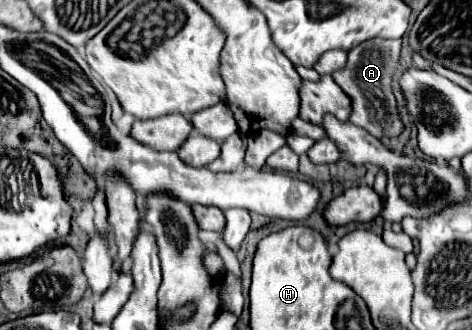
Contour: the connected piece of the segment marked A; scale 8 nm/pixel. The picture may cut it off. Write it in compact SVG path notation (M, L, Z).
M370 39L362 45L348 51L346 65L334 73L338 85L350 93L350 99L354 101L354 113L350 117L350 123L366 129L374 137L398 137L404 129L398 103L392 93L392 77L394 69L400 65L400 49L402 39Z

